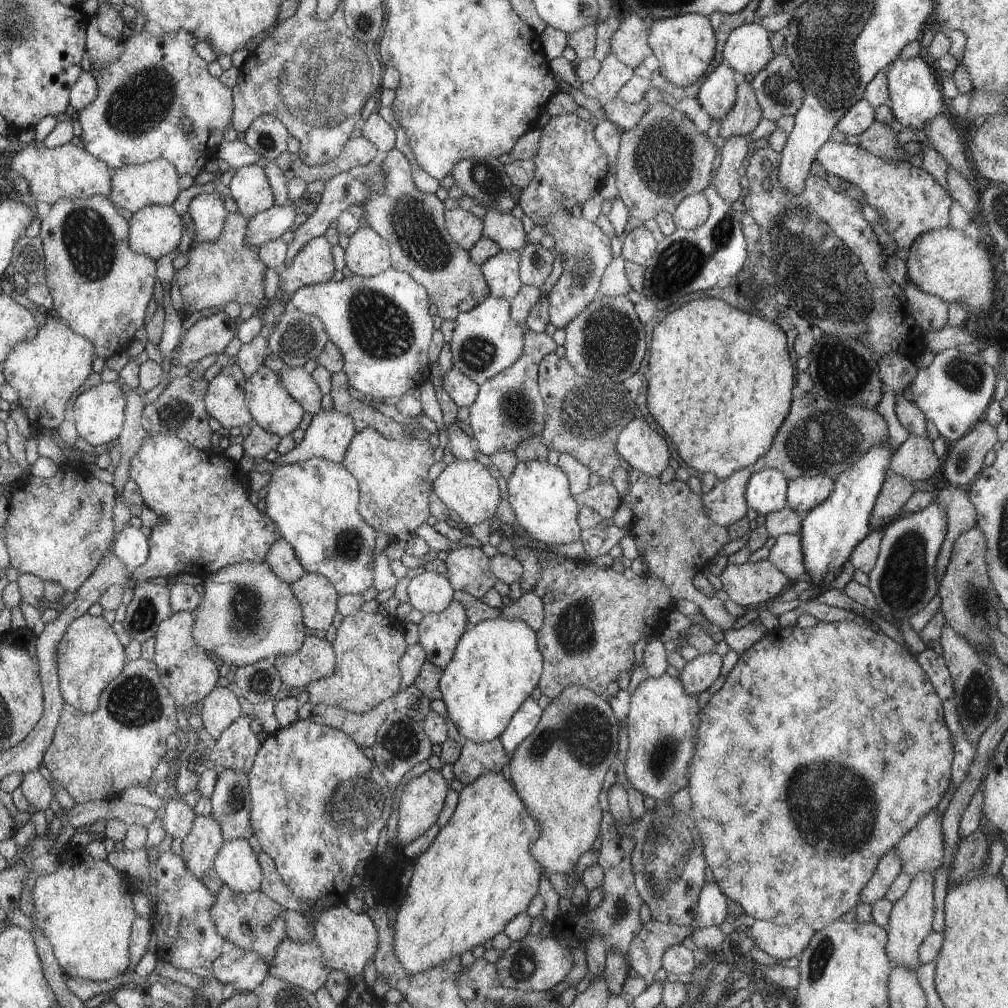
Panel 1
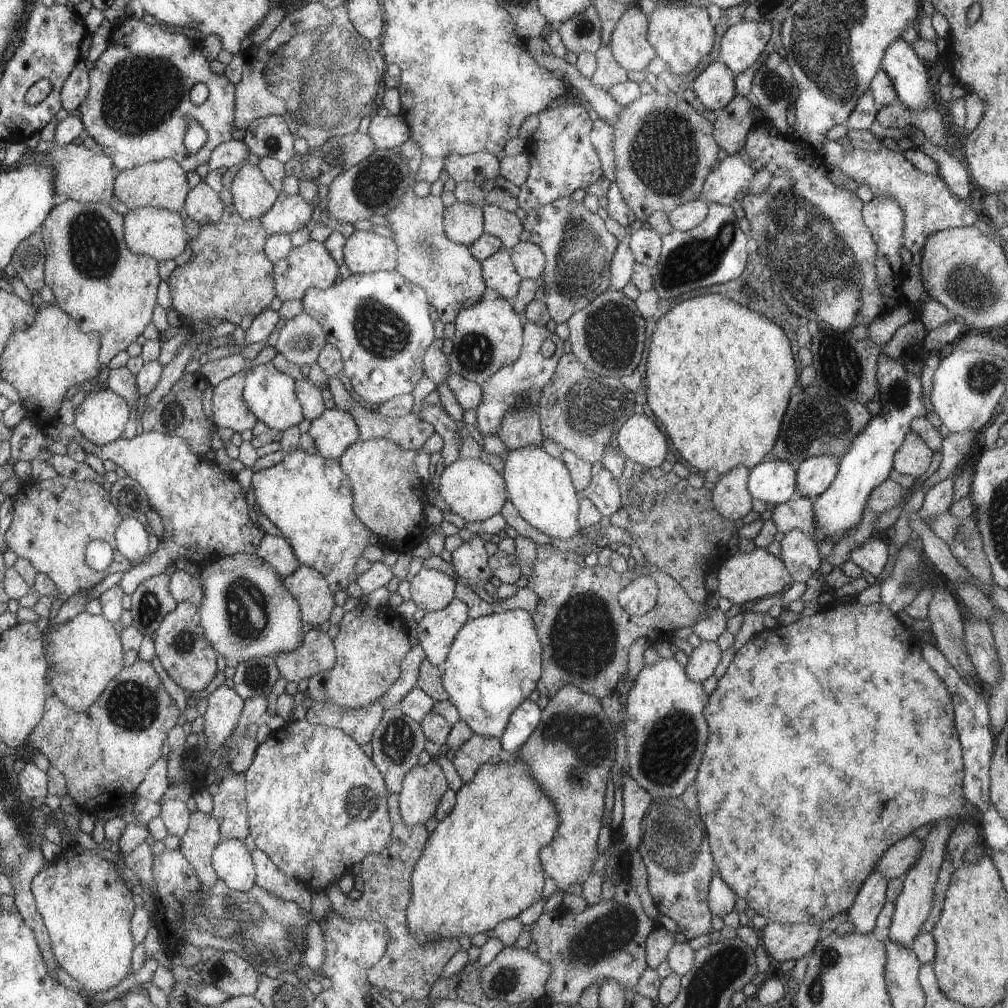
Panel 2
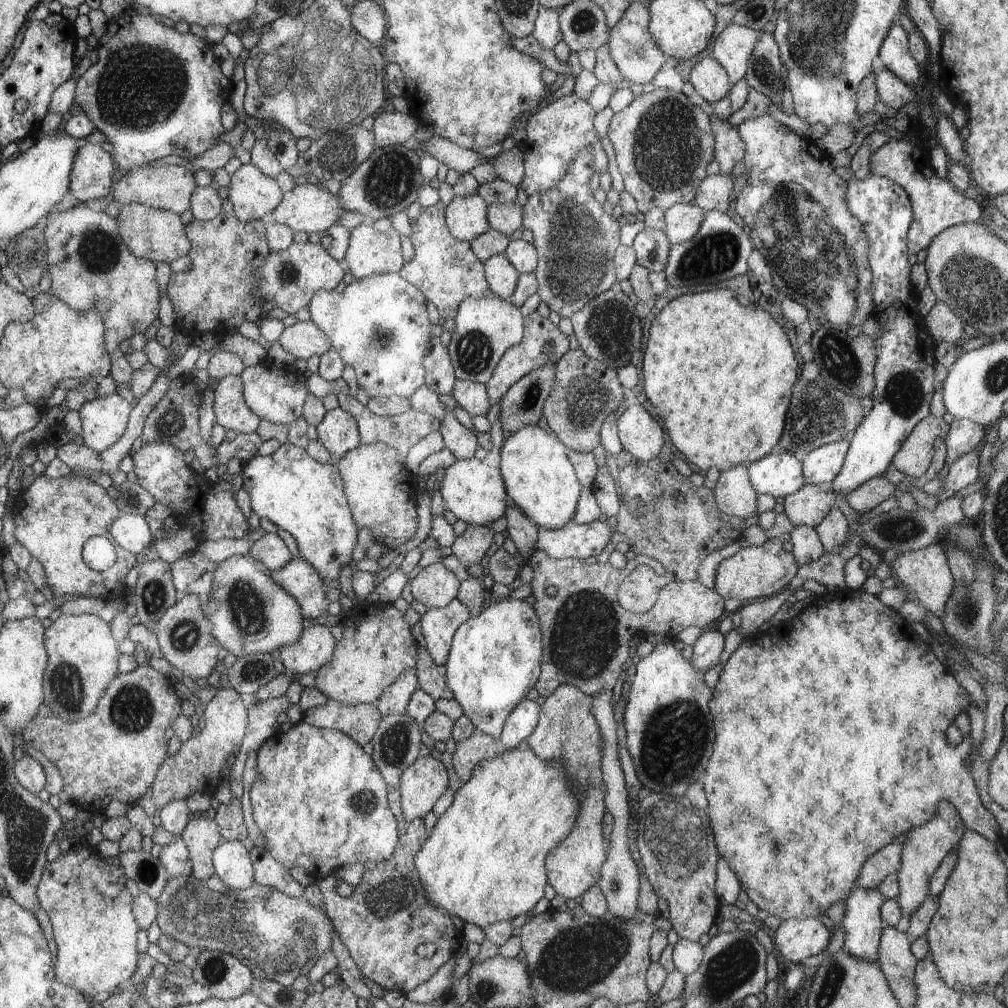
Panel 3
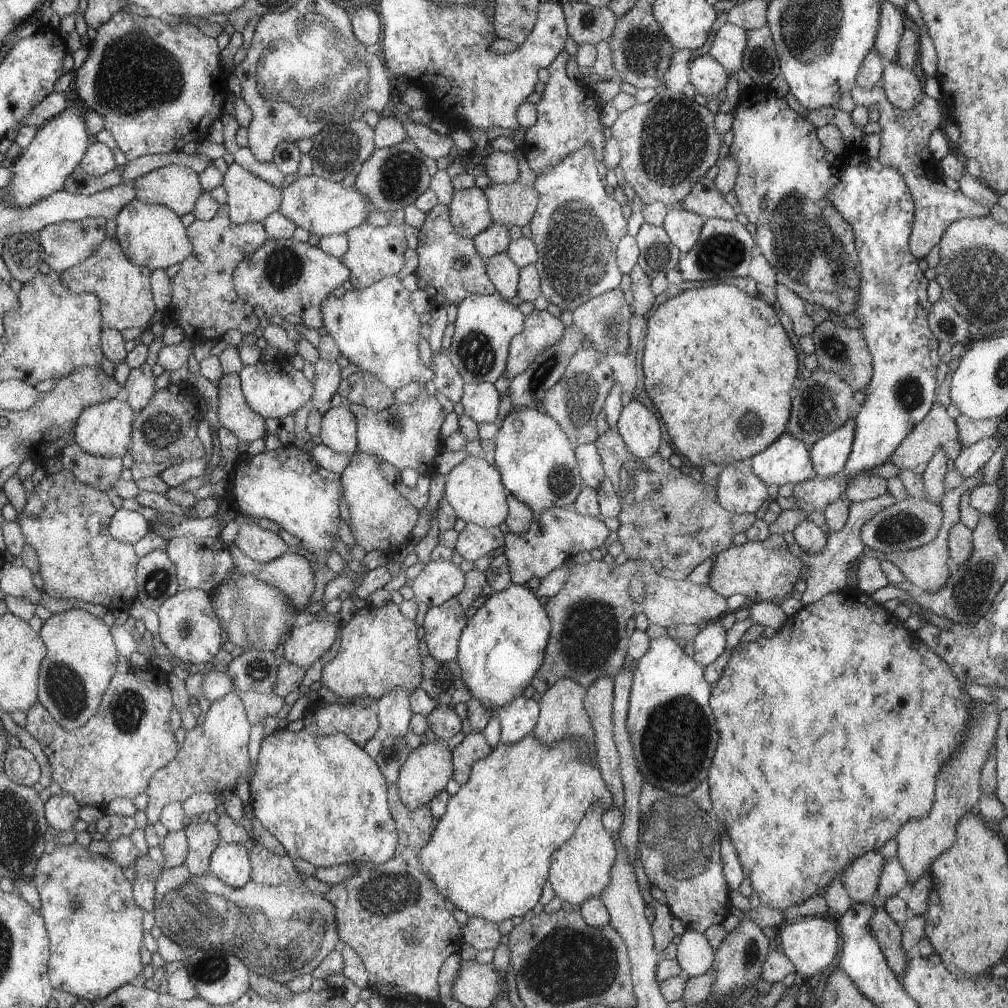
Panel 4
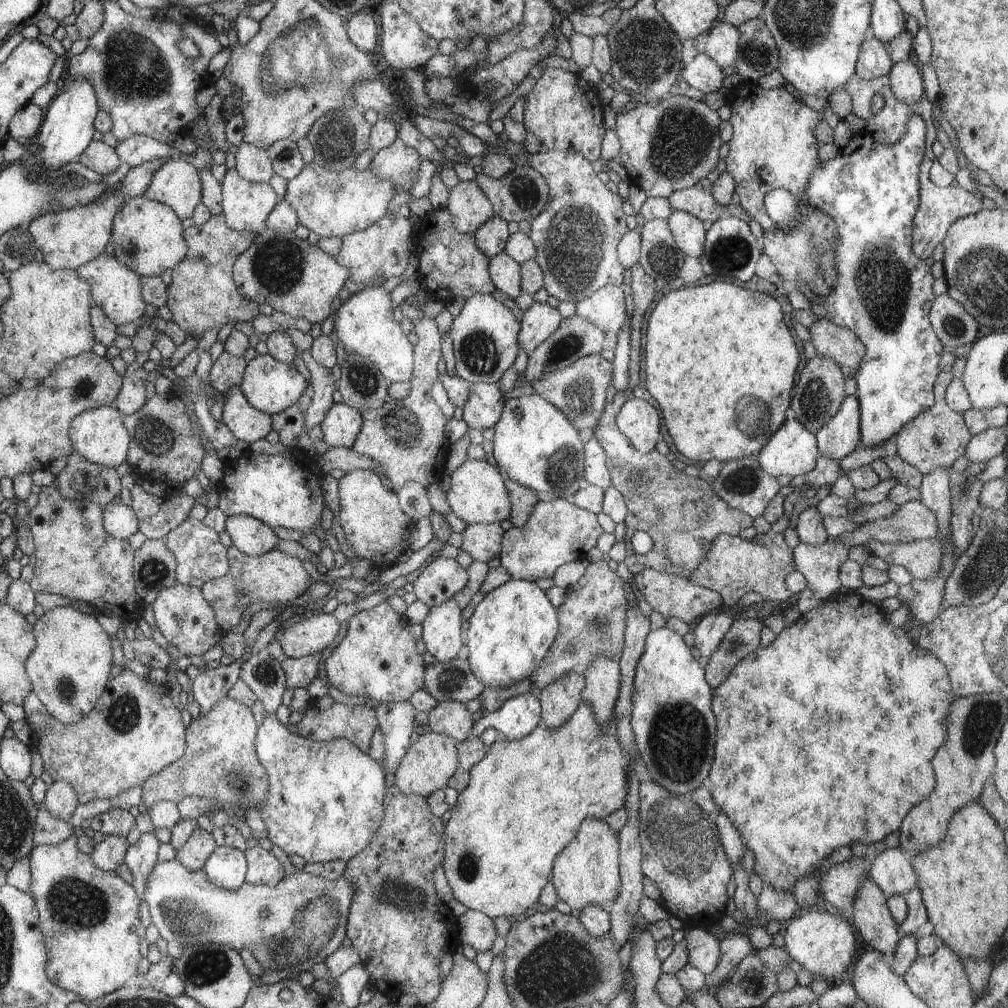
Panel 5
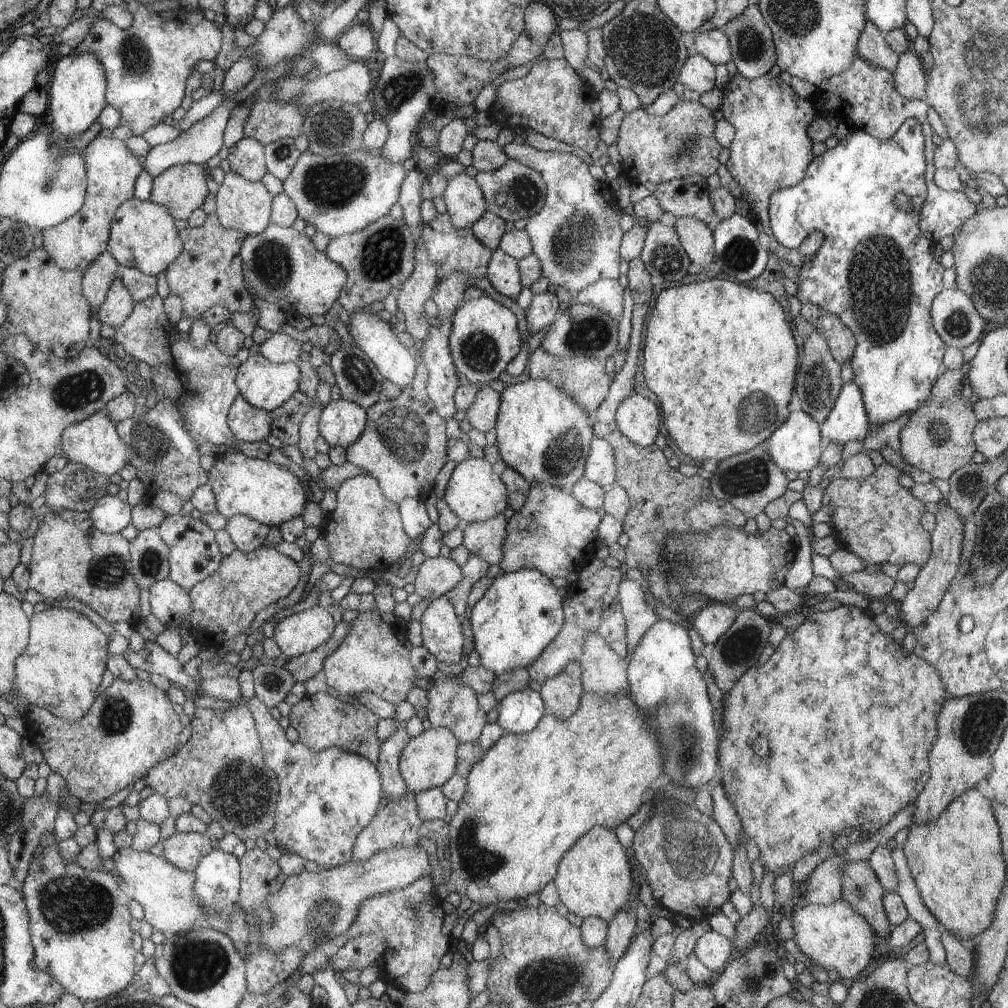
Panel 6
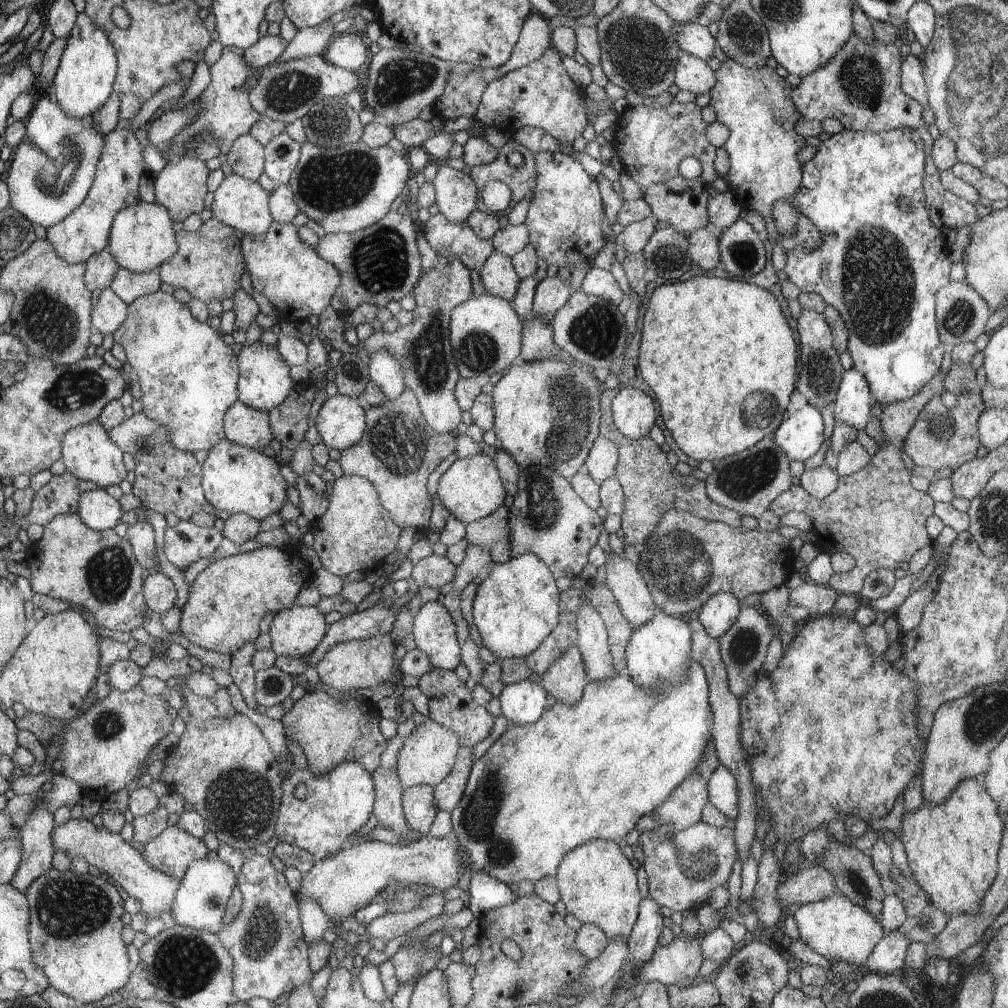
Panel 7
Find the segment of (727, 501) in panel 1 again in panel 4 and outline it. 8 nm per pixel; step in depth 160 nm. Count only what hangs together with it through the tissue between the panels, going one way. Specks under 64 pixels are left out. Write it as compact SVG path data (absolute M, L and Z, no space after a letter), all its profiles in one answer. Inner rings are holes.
M750 459L733 462L718 476L717 499L731 513L755 513L768 499L766 485L751 471Z

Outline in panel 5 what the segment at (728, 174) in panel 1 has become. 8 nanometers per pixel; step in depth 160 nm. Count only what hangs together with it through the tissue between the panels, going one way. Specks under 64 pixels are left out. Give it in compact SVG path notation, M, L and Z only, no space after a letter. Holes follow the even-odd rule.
M709 179L699 180L694 186L673 192L668 200L671 208L684 211L707 225L725 215L725 208L714 200Z

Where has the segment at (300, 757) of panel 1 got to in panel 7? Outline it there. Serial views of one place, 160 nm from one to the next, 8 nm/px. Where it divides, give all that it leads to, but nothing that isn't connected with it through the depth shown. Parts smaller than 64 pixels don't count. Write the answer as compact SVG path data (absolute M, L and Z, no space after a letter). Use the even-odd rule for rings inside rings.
M255 641L244 644L240 650L231 655L229 673L238 686L248 707L255 710L259 701L255 697L255 668L252 666L253 654L256 652ZM356 761L340 763L323 775L317 775L308 768L299 770L294 765L289 772L283 784L283 806L280 807L276 838L312 853L318 861L326 859L340 851L350 836L358 833L370 818L372 804L375 804L375 780L368 774L368 769ZM297 784L307 786L308 792L303 799L294 796Z

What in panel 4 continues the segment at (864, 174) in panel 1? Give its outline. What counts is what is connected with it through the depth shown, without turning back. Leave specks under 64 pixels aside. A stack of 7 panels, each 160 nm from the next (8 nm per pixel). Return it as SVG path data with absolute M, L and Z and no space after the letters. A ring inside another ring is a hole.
M880 84L871 89L854 87L851 92L857 105L869 109L872 106L878 108L880 117L878 124L881 126L881 147L877 160L882 164L896 169L907 184L915 202L914 222L909 236L909 249L914 258L920 260L941 241L949 224L960 219L973 219L990 217L990 209L975 200L964 196L963 192L949 189L939 173L938 164L932 152L928 148L928 141L934 129L940 128L944 118L947 118L947 110L942 100L928 97L926 94L920 104L912 110L897 109L886 96ZM940 105L945 108L946 115L940 110Z

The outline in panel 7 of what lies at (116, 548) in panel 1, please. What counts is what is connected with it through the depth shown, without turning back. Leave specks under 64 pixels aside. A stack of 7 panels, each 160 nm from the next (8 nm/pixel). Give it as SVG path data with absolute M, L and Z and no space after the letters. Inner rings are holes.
M96 489L81 494L77 512L88 528L100 532L112 530L124 514L122 506L114 496Z

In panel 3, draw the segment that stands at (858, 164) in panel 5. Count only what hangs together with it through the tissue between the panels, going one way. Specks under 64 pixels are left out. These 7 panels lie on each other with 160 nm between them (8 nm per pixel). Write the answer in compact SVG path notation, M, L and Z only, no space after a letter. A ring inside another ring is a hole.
M868 174L864 179L851 178L846 181L846 208L862 224L866 238L868 238L868 260L869 268L872 272L872 302L874 302L874 312L872 317L876 322L884 326L882 336L875 340L877 346L877 360L874 368L875 388L871 399L874 403L870 414L868 414L862 423L856 428L856 431L850 435L848 442L850 444L840 473L829 485L833 492L847 496L856 490L860 484L872 480L872 478L882 477L888 467L891 466L892 458L896 452L900 451L904 440L909 434L930 413L930 404L935 394L934 373L935 365L927 364L924 360L922 338L928 338L926 330L920 326L920 314L910 312L916 308L918 296L914 294L914 288L911 284L911 269L908 258L910 250L907 246L907 234L912 226L913 211L910 198L904 188L901 188L896 182Z

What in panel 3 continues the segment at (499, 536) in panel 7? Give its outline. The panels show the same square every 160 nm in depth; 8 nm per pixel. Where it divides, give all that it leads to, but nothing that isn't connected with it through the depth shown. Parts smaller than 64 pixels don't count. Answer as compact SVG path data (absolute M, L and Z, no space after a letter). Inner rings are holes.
M468 525L453 544L452 553L466 568L478 565L494 542L496 532L484 526Z

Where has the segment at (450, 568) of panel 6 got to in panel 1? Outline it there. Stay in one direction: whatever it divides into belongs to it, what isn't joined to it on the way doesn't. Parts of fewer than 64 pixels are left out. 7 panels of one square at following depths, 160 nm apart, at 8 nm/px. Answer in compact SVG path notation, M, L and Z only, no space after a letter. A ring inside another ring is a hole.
M434 571L416 576L407 586L410 604L424 614L442 612L452 602L455 591L446 574Z

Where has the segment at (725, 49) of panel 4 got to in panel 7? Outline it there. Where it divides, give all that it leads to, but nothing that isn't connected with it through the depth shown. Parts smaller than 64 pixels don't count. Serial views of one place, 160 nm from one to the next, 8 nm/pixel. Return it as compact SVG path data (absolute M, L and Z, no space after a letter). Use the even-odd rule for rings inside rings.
M682 23L673 25L677 45L688 54L694 55L703 61L710 60L716 50L716 37L712 36L708 27L700 23Z

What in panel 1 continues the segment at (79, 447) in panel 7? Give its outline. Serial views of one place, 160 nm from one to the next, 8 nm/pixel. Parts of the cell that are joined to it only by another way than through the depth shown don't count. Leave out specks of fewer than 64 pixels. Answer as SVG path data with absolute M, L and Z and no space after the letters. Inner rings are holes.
M102 381L96 386L80 393L80 396L72 404L72 422L79 436L84 438L88 444L98 446L98 444L108 444L118 438L118 434L123 432L124 408L127 408L126 393L118 382L107 383Z

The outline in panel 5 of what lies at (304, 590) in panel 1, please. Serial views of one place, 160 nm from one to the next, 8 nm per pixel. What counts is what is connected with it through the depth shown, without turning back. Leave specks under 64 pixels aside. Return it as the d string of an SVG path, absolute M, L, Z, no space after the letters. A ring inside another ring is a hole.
M234 545L227 548L230 570L223 576L205 582L201 588L208 604L215 609L219 627L224 633L230 632L240 624L242 612L254 602L292 602L298 598L308 586L310 578L298 558L290 558L277 548L263 554L251 557L240 552Z

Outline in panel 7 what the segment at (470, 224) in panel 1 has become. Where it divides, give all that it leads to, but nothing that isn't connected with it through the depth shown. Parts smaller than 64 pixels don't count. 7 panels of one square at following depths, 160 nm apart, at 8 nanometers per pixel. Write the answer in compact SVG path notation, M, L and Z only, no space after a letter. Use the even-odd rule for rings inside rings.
M442 165L432 184L439 212L451 223L466 221L478 208L481 194L470 174Z

